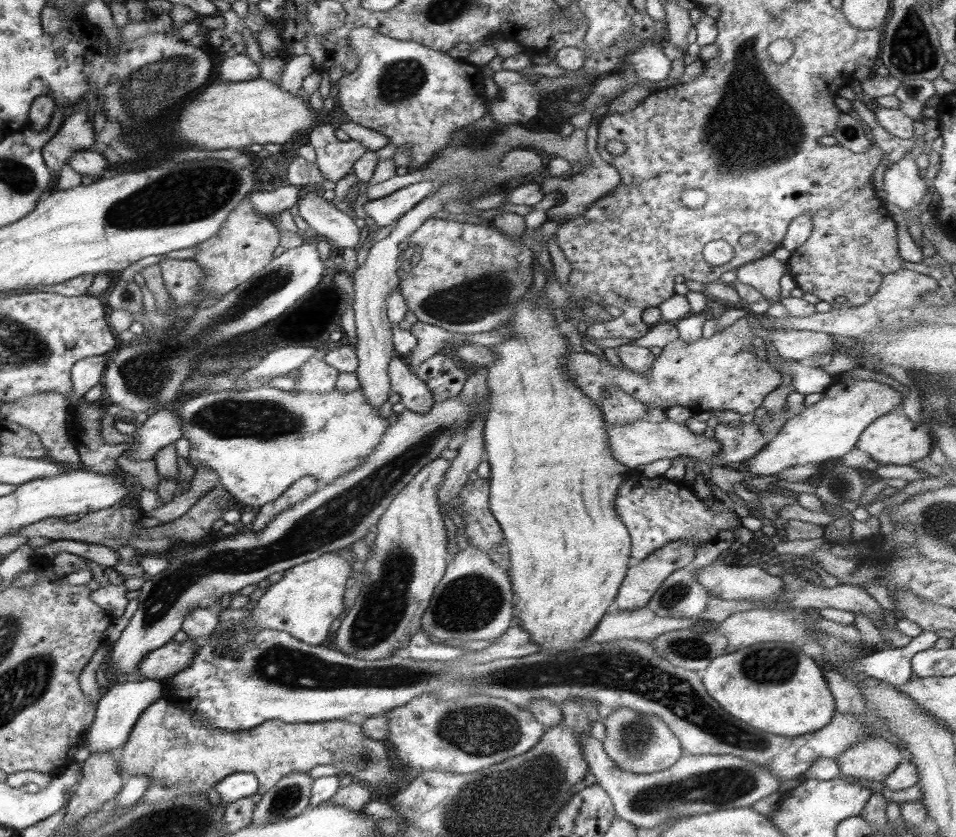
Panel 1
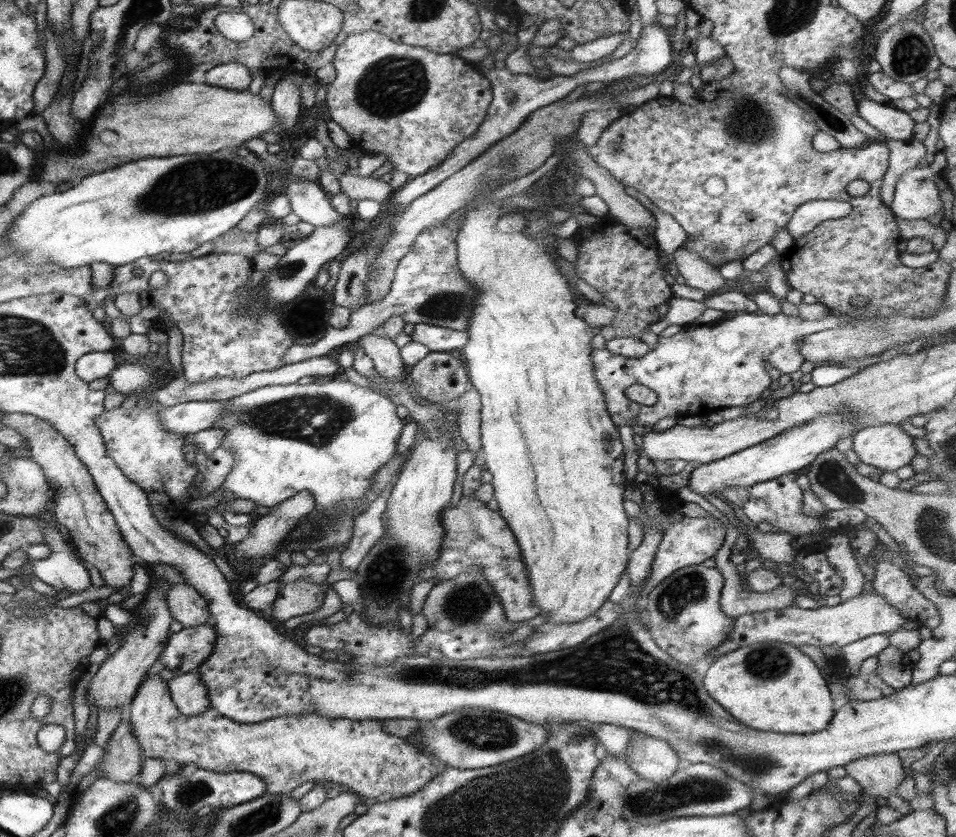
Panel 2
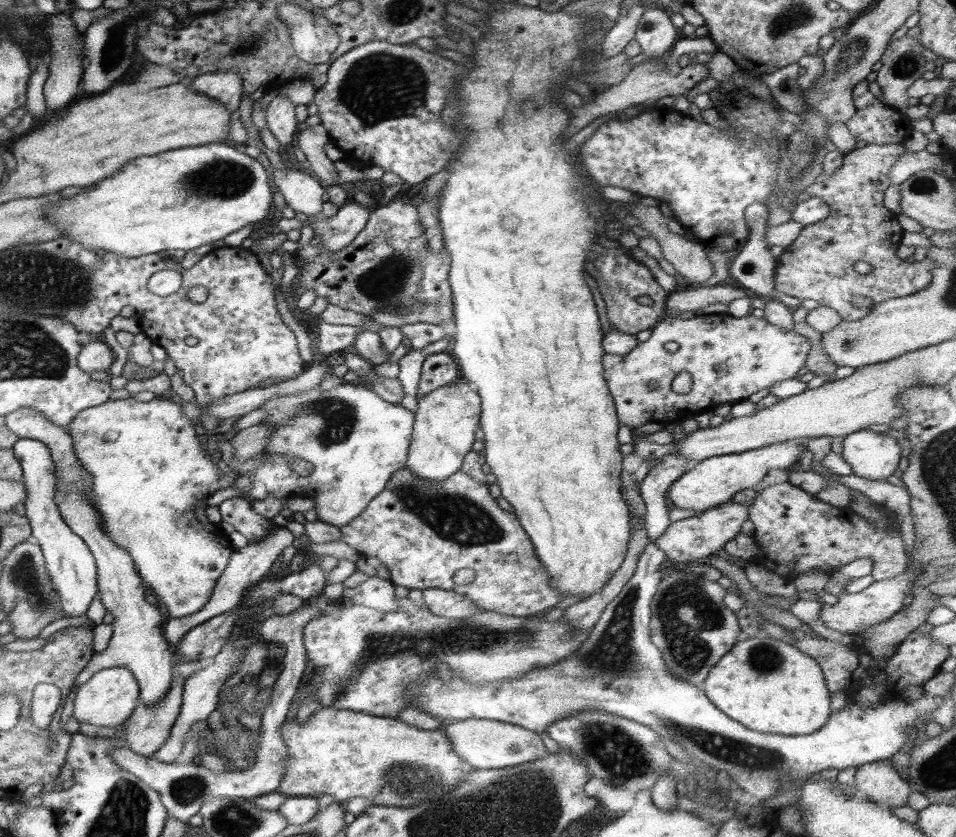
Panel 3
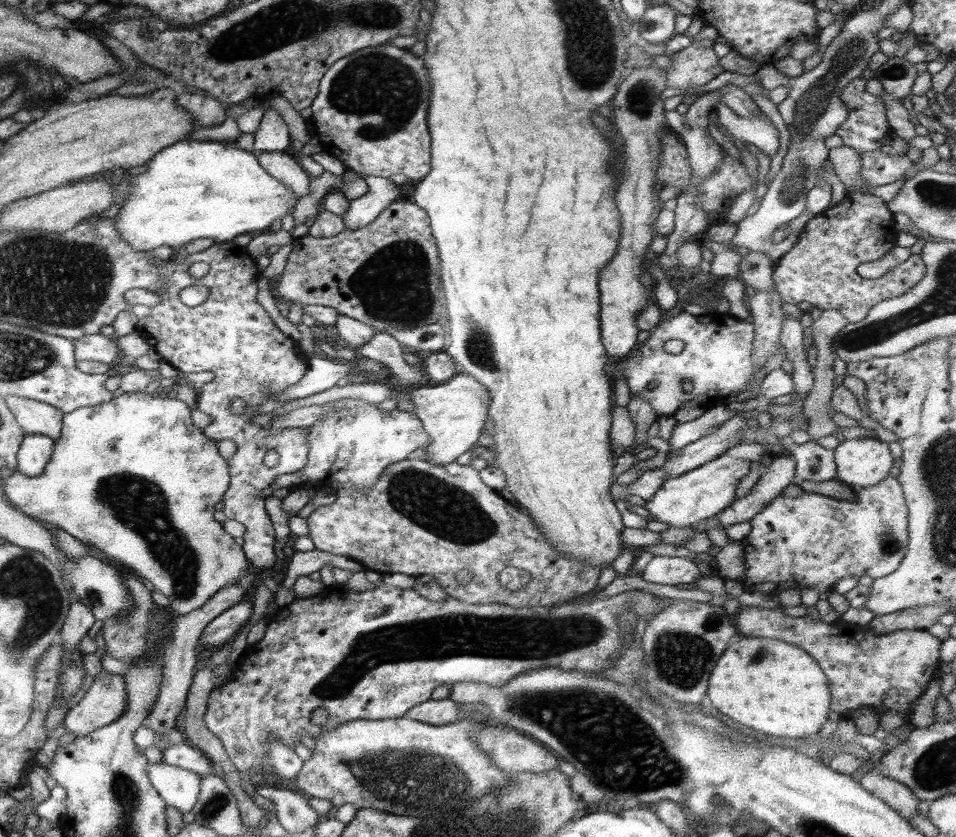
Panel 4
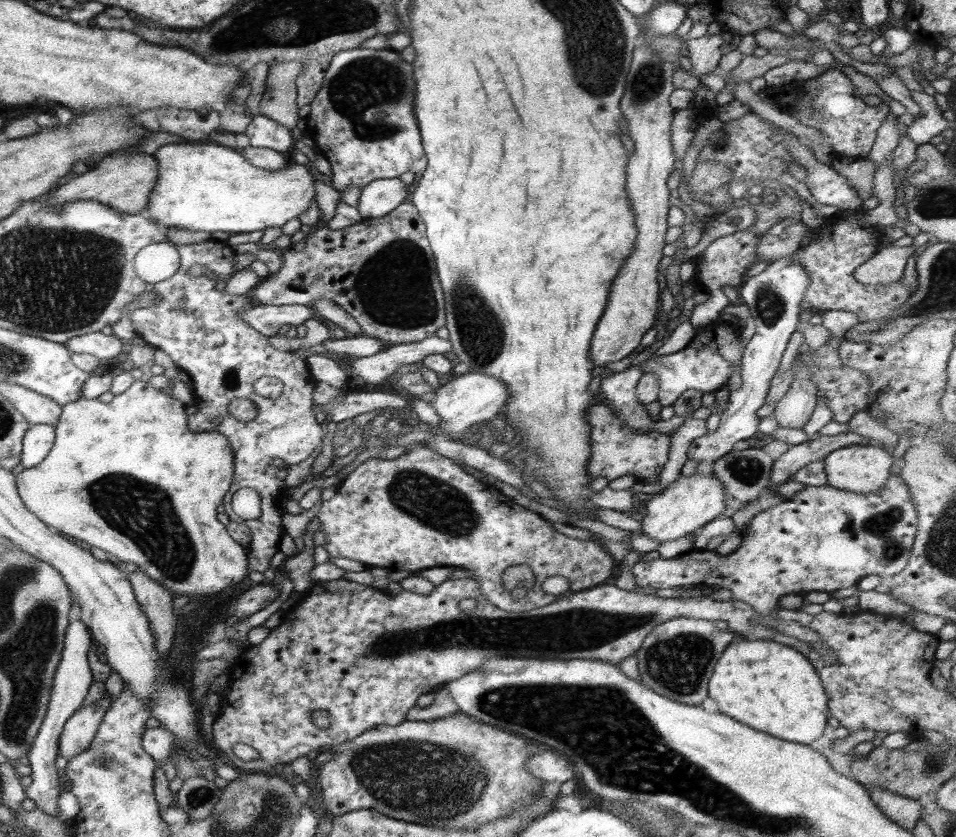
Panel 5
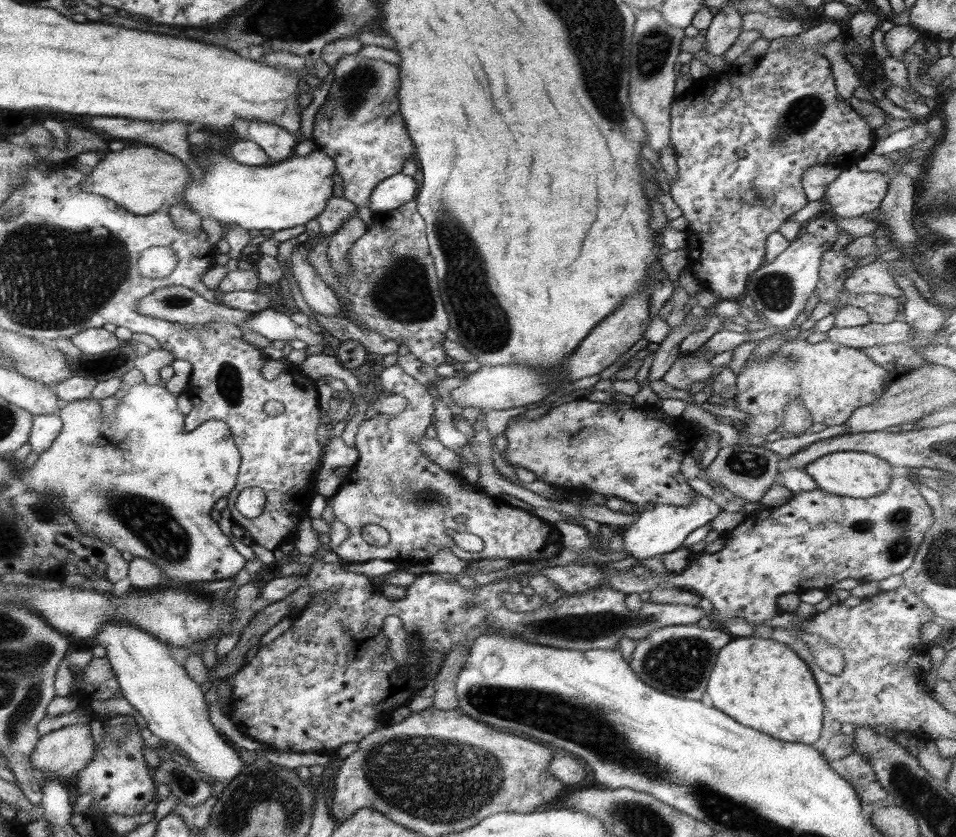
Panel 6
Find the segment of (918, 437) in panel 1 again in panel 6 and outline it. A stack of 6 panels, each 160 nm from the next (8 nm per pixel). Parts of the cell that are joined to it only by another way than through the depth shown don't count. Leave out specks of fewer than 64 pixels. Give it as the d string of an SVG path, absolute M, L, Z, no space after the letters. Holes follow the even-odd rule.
M833 452L821 456L802 469L816 482L817 488L850 498L870 498L882 494L892 479L891 464L867 452Z

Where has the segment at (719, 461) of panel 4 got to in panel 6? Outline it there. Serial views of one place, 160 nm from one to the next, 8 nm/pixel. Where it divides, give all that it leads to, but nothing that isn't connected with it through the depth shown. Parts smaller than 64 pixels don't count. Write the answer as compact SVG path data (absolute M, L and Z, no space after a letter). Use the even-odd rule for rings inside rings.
M698 492L693 501L686 506L670 506L669 504L658 504L653 508L647 506L636 521L626 527L622 551L629 552L630 557L638 560L672 552L681 548L682 542L692 531L711 522L720 511L721 509L715 501Z

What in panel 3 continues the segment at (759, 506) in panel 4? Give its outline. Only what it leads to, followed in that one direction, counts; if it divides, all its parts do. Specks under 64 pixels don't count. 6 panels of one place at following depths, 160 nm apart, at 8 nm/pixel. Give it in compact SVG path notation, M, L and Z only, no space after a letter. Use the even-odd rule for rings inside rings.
M730 500L700 512L699 516L671 522L666 532L657 538L655 544L666 553L666 566L670 562L672 565L682 567L683 564L700 560L700 558L706 558L706 556L710 558L718 550L724 548L729 540L732 540L732 538L741 532L742 525L746 522L748 514L748 507L746 505Z

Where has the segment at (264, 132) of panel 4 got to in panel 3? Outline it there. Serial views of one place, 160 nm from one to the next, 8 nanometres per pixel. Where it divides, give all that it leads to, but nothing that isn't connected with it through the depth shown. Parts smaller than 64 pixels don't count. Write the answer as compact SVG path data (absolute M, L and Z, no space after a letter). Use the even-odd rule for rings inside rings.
M279 94L265 108L266 130L271 130L282 148L295 141L294 135L299 131L295 106L285 94Z

